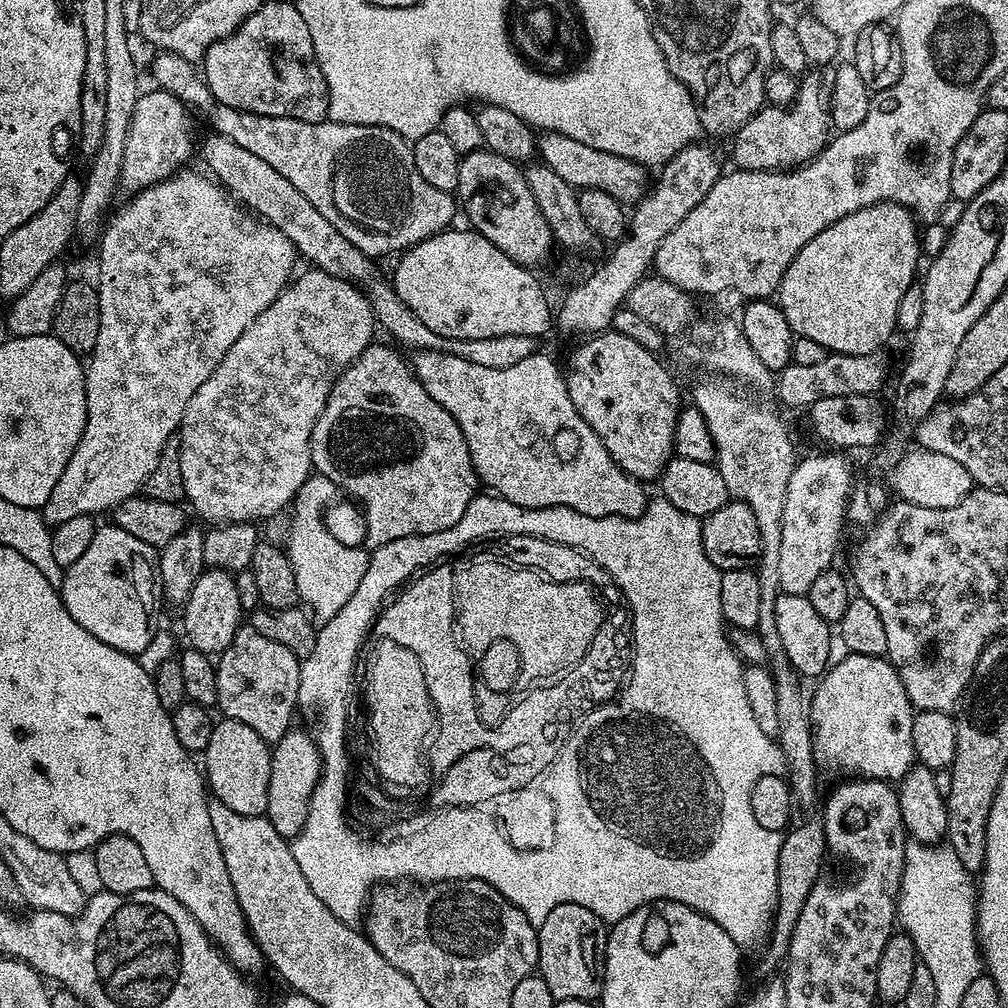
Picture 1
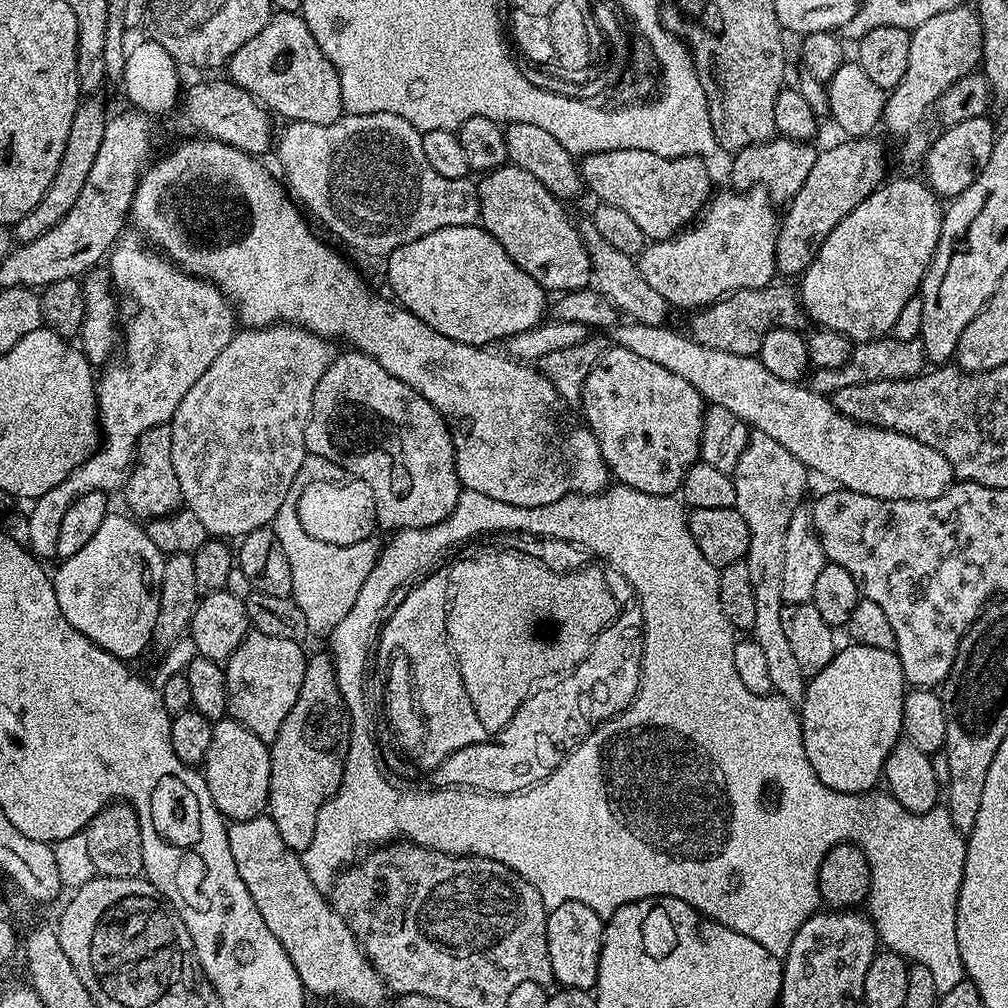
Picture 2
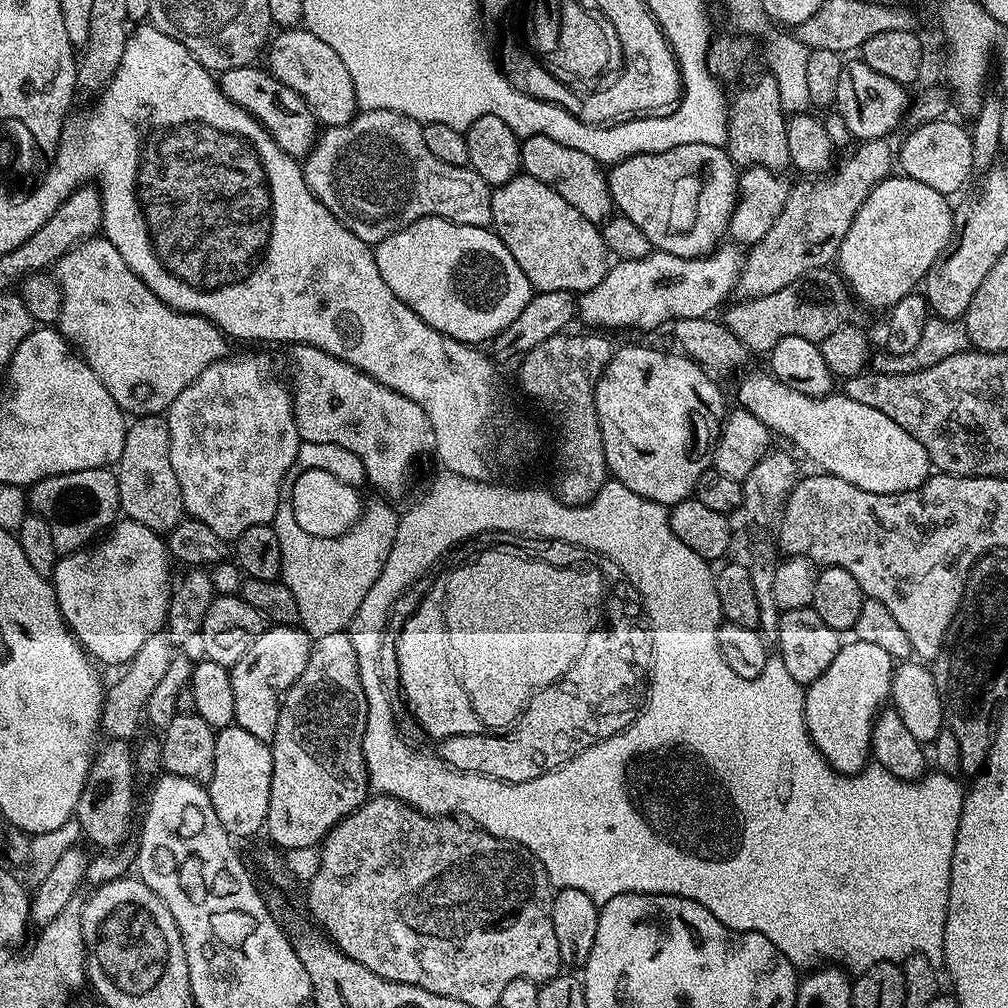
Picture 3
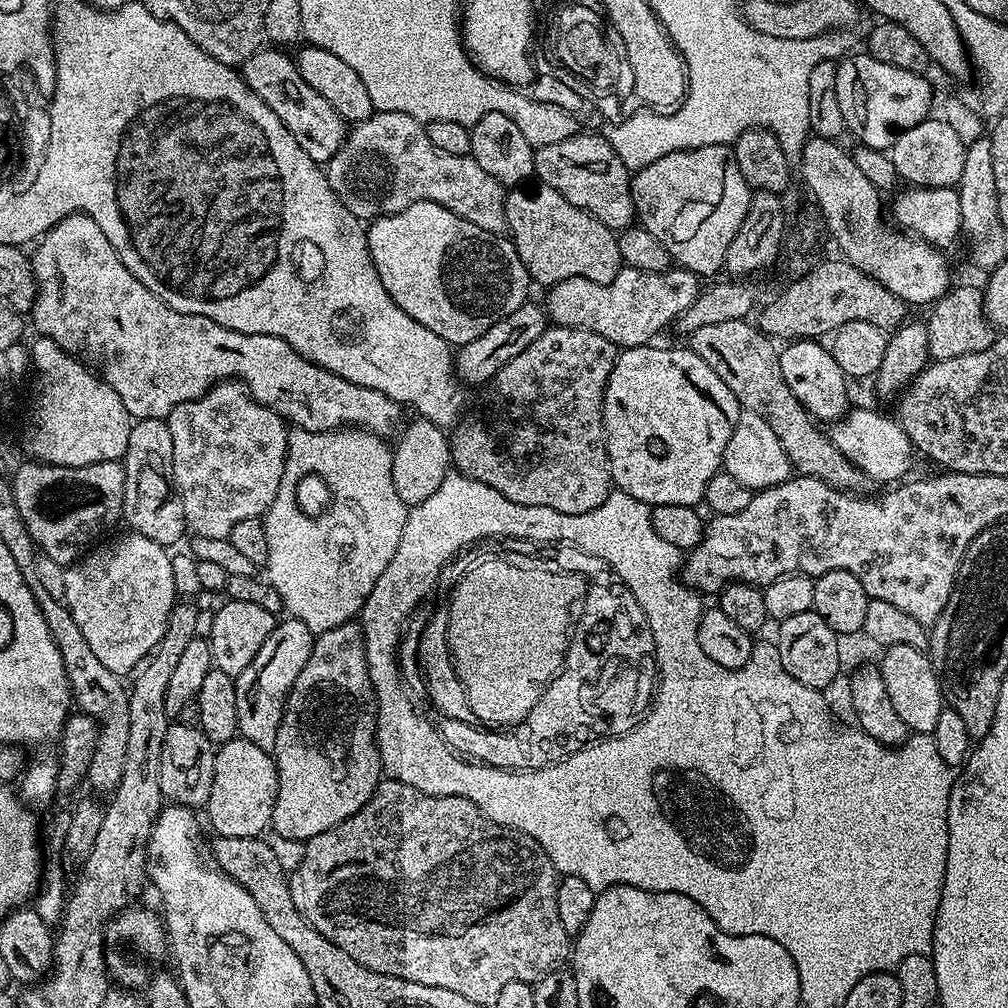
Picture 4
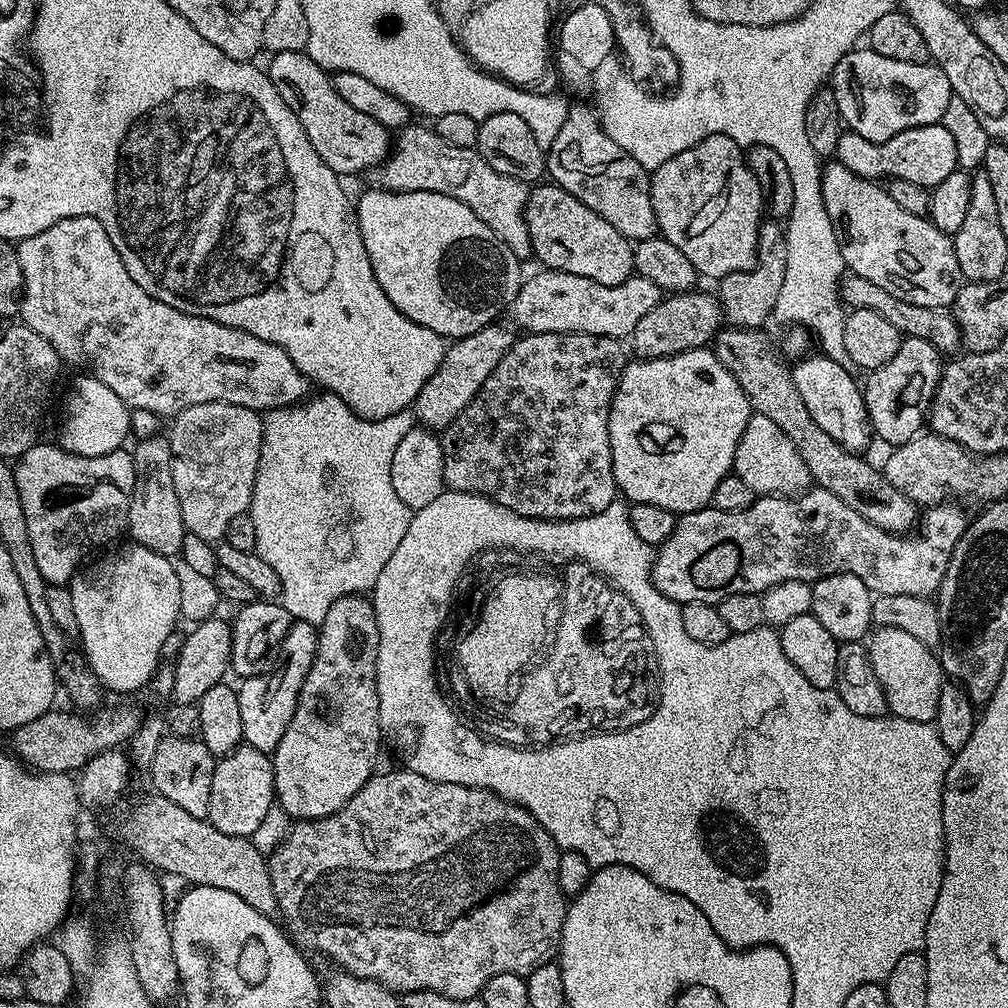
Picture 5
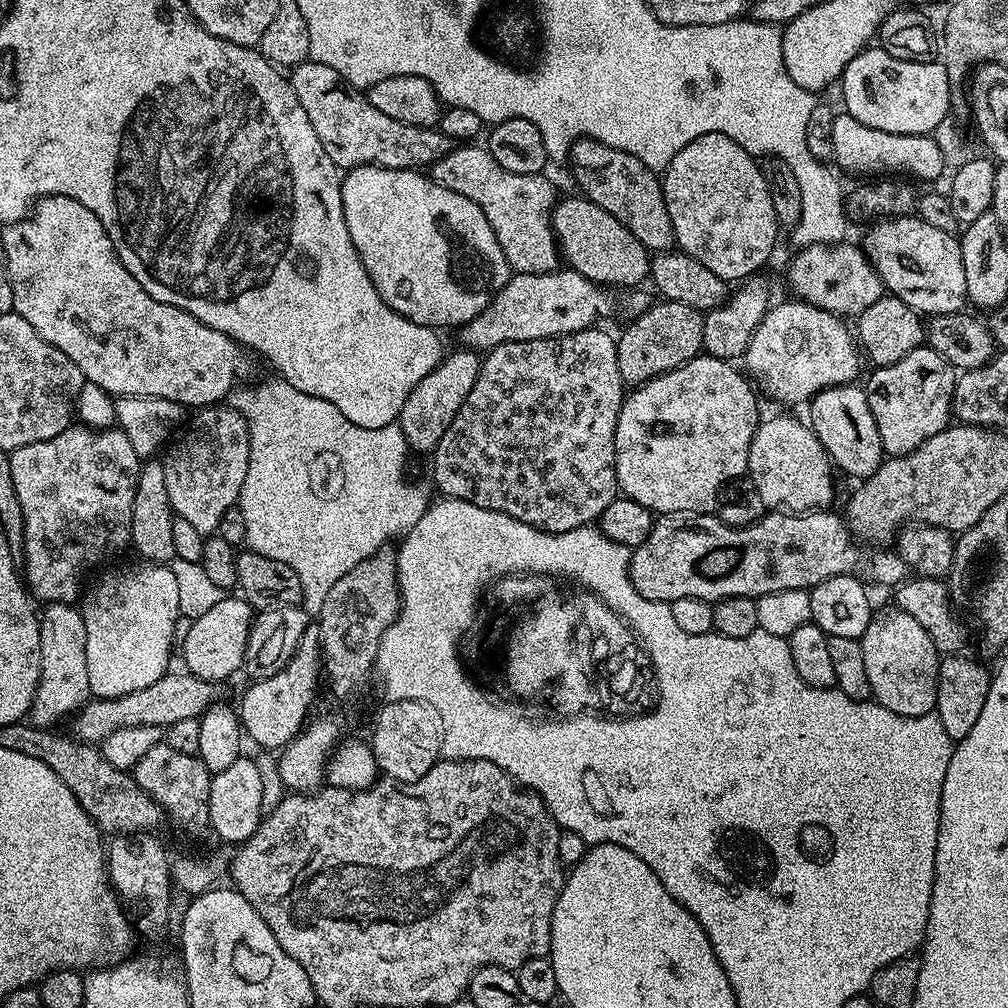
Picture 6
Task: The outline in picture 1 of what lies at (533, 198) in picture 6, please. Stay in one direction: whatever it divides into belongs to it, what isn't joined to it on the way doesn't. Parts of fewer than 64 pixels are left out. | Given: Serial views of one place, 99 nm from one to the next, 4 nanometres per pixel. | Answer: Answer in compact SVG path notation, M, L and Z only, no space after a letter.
M157 51L156 57L152 60L152 76L156 79L155 87L161 92L169 92L174 94L174 98L181 100L183 104L187 104L193 113L204 115L205 120L212 128L211 131L217 136L225 136L234 142L238 142L238 146L242 146L242 150L250 150L250 154L258 154L258 158L262 158L262 162L274 166L274 170L278 170L278 174L282 174L282 178L287 180L302 190L302 194L306 194L306 198L310 198L310 203L314 205L314 210L318 210L318 214L322 214L322 218L326 218L329 222L334 222L334 226L338 230L338 234L342 234L342 238L346 238L354 246L358 246L358 250L362 250L365 256L373 258L381 258L380 256L388 256L391 252L395 254L403 253L405 250L413 248L418 242L422 242L426 238L435 236L437 232L443 232L449 227L448 224L455 218L456 212L458 216L458 204L454 199L453 193L437 190L434 186L430 186L430 182L426 182L426 178L422 178L422 174L418 174L418 166L414 166L414 154L412 153L412 144L403 140L394 130L390 130L386 126L370 126L369 124L337 124L335 122L321 122L311 124L310 122L302 122L294 118L278 118L277 116L259 116L253 112L243 112L237 108L231 108L225 104L219 104L214 98L214 94L209 90L208 84L204 81L201 69L195 63L186 58L182 58L173 52Z

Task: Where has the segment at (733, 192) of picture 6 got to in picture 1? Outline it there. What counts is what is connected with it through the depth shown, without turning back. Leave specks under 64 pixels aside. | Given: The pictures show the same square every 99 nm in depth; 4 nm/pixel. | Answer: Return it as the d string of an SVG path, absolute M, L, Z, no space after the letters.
M546 131L539 133L536 152L542 163L550 166L554 174L558 174L558 178L563 178L577 190L585 188L606 190L606 194L610 194L625 206L635 205L646 195L646 185L649 180L644 173L647 172L645 165L630 158L622 158L618 154L606 154L606 150L594 150L594 146L586 146L586 142L574 142L574 138L566 134Z

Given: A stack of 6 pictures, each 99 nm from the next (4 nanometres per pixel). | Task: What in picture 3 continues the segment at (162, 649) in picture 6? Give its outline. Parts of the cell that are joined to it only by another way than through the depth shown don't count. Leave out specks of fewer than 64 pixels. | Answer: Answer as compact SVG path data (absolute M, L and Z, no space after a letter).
M127 518L113 524L105 536L108 537L97 548L89 547L87 550L61 555L51 574L50 583L56 591L60 613L93 661L101 665L124 666L134 658L146 638L165 627L170 595L170 580L168 584L170 557L168 545L162 539L161 533Z

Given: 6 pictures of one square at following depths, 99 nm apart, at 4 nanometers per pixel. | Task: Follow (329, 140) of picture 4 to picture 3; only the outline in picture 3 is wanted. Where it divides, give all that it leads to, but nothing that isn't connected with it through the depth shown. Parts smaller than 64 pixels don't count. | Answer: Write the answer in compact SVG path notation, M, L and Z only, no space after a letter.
M249 66L219 73L218 83L227 100L233 100L242 110L264 125L264 129L278 142L286 154L297 158L307 156L318 135L318 121L310 106L290 86L274 78L267 67Z

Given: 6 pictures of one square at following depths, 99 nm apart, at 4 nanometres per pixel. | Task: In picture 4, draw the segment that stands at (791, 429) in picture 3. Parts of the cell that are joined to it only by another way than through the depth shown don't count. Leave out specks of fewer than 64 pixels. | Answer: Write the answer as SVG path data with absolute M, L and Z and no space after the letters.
M853 407L847 415L831 425L830 435L834 446L838 446L838 450L846 454L848 461L855 468L863 470L873 482L896 479L899 481L907 477L908 467L912 464L912 456L914 457L914 449L899 420L891 415L883 416L872 408L855 408Z

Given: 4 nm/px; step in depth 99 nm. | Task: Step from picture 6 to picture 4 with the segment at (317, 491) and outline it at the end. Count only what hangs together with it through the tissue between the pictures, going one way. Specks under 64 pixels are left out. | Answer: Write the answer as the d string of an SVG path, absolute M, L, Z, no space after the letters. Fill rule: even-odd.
M351 426L335 428L333 432L311 432L293 427L288 433L288 453L282 482L274 502L262 517L269 551L266 576L274 590L278 590L284 612L291 619L301 620L313 634L355 621L370 590L374 590L374 583L382 576L386 566L390 566L394 550L398 550L402 526L406 526L410 508L403 504L394 490L391 478L393 449L384 443L376 433ZM300 472L320 472L320 478L324 476L331 496L327 510L309 514L302 508L292 508L292 488L296 488L296 480L300 480Z

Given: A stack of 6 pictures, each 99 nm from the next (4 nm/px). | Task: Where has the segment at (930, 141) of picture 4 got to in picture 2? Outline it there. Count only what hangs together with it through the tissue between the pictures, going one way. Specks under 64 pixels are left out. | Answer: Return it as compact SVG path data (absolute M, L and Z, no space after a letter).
M983 115L978 118L966 118L966 122L949 124L943 129L944 133L937 140L935 137L929 143L922 161L922 169L924 168L922 176L937 197L951 198L962 194L962 190L966 190L966 186L970 186L970 182L978 178L982 166L990 162L997 129L992 128L988 119L987 115Z

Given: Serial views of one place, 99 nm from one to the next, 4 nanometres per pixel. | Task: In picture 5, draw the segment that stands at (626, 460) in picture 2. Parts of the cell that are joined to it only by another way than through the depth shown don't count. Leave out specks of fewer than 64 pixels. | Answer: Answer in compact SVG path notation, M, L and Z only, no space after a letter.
M708 346L686 350L673 356L659 356L653 360L636 358L633 361L633 364L632 361L625 363L624 373L620 376L616 393L612 399L610 418L608 419L610 450L612 451L612 465L614 466L617 489L623 495L625 492L632 504L662 506L677 514L696 512L699 508L709 507L714 498L714 490L718 490L718 482L722 482L722 478L726 478L732 472L734 450L738 450L738 438L742 438L742 430L746 430L746 422L754 415L742 386L738 386L734 374L730 374L730 370L726 370L726 366L722 366L722 362L717 358L715 351Z

